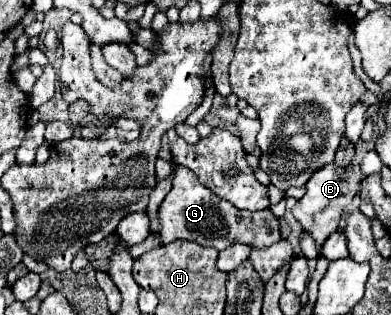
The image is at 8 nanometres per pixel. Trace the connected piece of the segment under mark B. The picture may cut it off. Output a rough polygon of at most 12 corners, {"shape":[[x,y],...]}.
{"shape":[[360,167],[318,169],[294,205],[322,255],[360,189]]}

